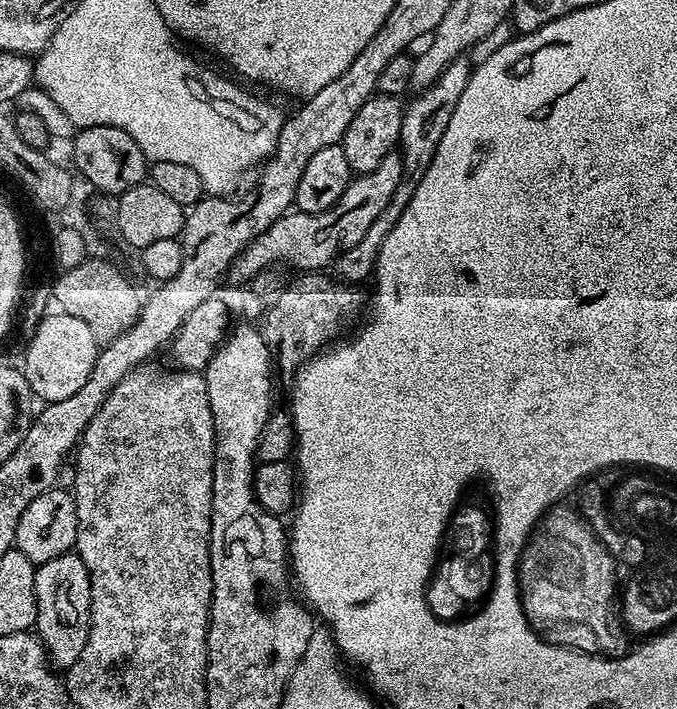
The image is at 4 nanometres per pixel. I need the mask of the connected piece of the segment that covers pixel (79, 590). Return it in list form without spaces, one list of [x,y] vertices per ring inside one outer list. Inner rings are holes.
[[[75,550],[52,558],[50,562],[39,565],[36,570],[36,623],[35,635],[40,637],[48,659],[57,669],[67,670],[78,662],[82,654],[82,646],[86,646],[86,638],[90,630],[90,574],[86,570],[86,562]]]

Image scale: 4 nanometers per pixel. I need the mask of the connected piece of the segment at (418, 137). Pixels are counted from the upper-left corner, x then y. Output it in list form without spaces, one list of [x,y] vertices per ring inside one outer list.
[[[461,58],[450,62],[446,66],[446,70],[442,70],[440,77],[429,88],[423,89],[417,95],[420,97],[412,105],[409,103],[405,107],[398,145],[404,167],[404,177],[398,188],[394,190],[394,196],[386,206],[386,210],[382,210],[382,214],[378,214],[378,218],[374,218],[374,226],[370,226],[370,230],[366,230],[362,242],[358,242],[353,248],[336,257],[334,276],[337,281],[349,286],[360,286],[356,284],[362,283],[367,276],[369,279],[373,275],[378,250],[382,246],[386,234],[390,234],[394,222],[398,222],[402,210],[406,210],[422,174],[426,174],[426,170],[434,158],[434,150],[438,150],[438,142],[442,142],[442,133],[445,132],[447,124],[450,123],[450,114],[454,114],[454,106],[458,106],[458,98],[462,98],[462,90],[466,90],[466,82],[471,76],[472,68],[467,59]]]

